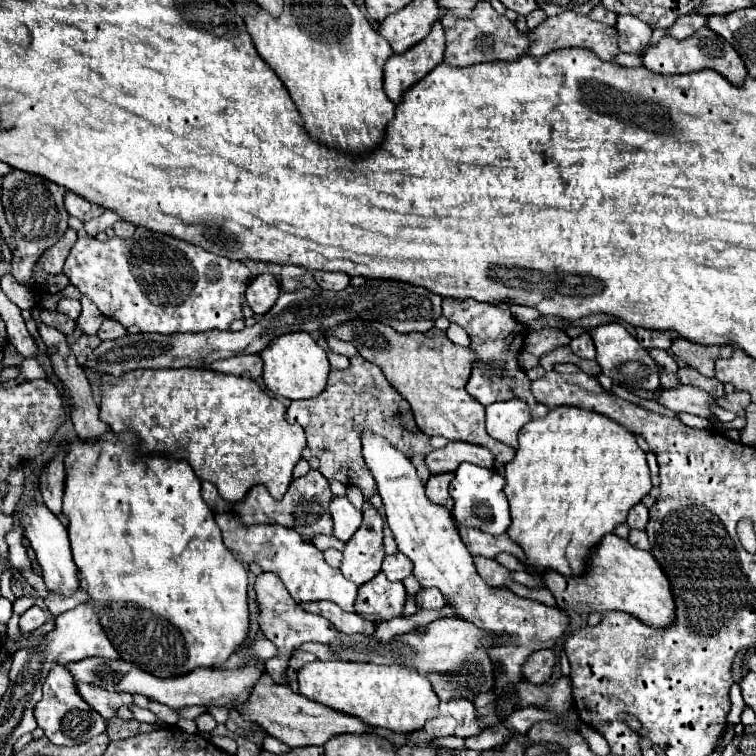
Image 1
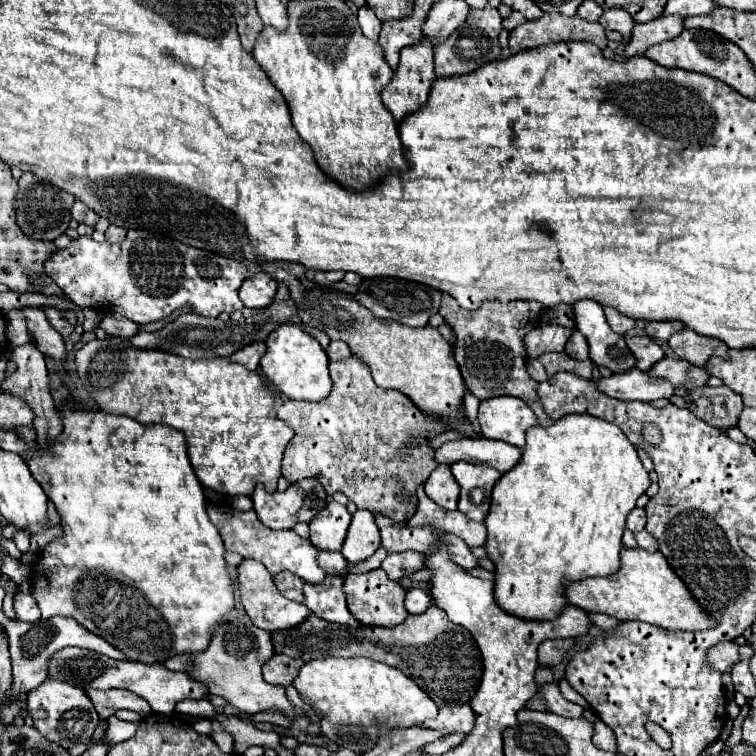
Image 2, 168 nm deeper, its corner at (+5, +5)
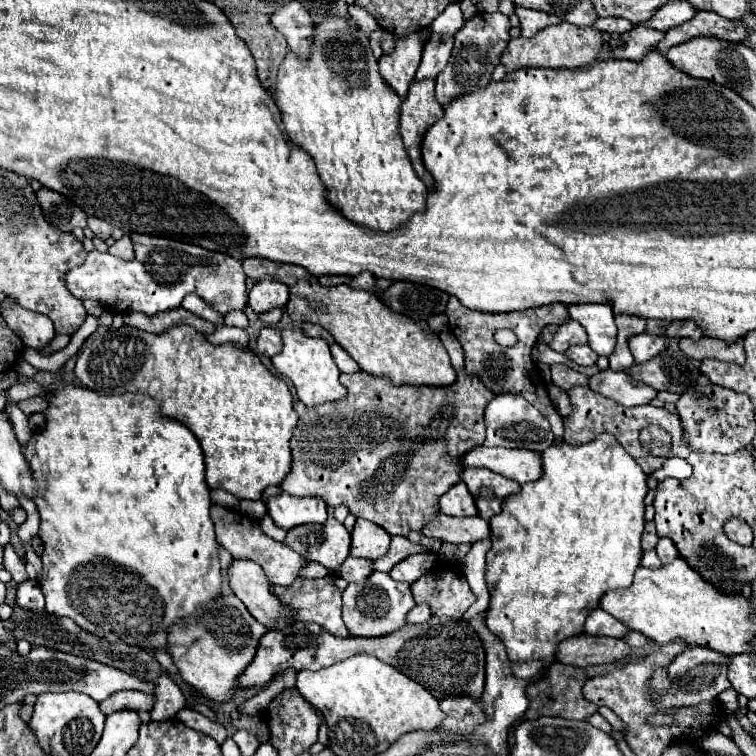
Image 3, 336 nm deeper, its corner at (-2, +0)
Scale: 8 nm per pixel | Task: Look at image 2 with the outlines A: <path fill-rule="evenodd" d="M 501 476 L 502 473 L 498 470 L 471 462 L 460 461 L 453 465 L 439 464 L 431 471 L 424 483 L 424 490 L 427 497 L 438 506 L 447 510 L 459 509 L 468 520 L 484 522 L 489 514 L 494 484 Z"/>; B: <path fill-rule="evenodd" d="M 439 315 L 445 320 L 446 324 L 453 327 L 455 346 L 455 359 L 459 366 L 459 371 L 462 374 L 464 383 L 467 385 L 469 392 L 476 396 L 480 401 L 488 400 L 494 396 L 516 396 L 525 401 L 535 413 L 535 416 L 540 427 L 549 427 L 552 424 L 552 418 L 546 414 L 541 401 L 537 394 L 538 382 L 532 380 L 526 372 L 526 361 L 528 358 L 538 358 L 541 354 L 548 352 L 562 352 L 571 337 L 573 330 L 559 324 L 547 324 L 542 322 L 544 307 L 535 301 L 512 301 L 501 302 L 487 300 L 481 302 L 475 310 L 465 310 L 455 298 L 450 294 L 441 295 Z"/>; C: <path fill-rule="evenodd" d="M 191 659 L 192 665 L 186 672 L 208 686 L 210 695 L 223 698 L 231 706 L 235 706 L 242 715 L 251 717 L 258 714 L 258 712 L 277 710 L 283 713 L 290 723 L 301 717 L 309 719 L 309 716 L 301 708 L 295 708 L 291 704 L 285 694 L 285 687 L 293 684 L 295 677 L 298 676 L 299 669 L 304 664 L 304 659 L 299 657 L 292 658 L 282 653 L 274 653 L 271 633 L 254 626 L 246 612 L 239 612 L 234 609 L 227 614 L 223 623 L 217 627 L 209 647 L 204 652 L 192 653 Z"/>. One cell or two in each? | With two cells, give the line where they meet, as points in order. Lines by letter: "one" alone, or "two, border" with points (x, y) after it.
A: two, border (450, 465), (452, 476), (459, 488), (456, 501), (457, 508)
B: two, border (541, 321), (524, 336), (523, 345), (528, 357)
C: two, border (274, 653), (264, 662), (261, 667), (261, 674), (270, 683), (284, 687)

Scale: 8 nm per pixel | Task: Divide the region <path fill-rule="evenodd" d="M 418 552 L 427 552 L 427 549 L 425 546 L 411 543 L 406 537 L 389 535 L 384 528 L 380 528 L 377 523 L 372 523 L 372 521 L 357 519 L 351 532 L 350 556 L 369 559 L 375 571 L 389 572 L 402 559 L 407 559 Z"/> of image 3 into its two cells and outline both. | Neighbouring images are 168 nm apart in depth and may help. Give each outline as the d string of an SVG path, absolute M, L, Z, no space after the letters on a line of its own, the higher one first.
M357 519L351 532L350 556L369 559L371 562L384 558L390 542L391 535L377 523Z
M391 536L387 554L384 555L384 558L372 561L371 565L375 571L389 572L402 559L407 559L410 555L418 552L427 552L427 549L425 546L411 543L406 537Z

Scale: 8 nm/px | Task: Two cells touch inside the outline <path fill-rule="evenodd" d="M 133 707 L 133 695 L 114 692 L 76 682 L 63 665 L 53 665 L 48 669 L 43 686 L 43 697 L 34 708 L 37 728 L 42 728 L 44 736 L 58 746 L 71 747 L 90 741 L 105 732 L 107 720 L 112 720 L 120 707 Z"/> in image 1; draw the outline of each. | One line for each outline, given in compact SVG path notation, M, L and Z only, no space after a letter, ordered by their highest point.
M53 665L48 669L43 686L43 697L34 708L37 728L42 728L44 736L58 746L71 747L90 741L105 732L107 720L81 699L76 681L63 665Z
M76 682L76 687L81 699L98 711L104 720L112 720L118 709L124 705L129 708L135 705L133 695L130 693L108 691L102 687L80 682Z

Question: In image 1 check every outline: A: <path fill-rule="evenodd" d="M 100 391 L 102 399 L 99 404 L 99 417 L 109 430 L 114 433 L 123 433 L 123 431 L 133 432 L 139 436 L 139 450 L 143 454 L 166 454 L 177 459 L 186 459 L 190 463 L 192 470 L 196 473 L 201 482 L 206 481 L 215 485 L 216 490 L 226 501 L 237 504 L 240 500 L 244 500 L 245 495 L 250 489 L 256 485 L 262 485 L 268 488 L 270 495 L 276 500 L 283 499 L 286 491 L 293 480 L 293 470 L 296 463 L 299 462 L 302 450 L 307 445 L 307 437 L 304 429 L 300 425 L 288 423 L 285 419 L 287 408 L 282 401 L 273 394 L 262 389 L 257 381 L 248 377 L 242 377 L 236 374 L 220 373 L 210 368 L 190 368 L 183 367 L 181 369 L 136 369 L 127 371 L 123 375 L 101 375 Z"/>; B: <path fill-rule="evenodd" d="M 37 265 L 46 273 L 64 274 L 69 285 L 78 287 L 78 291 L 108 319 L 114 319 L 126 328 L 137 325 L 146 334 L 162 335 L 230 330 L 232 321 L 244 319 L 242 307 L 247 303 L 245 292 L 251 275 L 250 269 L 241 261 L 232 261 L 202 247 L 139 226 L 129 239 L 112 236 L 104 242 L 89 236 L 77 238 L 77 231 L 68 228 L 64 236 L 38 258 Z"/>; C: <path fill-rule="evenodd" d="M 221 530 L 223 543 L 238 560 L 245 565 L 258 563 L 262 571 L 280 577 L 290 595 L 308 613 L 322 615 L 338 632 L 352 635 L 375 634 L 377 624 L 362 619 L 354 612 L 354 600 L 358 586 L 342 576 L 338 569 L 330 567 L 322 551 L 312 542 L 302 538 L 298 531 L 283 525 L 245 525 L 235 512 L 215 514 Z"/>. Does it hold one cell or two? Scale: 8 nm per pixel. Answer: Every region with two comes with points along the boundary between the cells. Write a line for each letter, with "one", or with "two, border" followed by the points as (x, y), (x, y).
A: one
B: two, border (77, 238), (65, 256), (61, 272)
C: two, border (298, 603), (308, 600), (330, 600), (340, 607), (353, 612)

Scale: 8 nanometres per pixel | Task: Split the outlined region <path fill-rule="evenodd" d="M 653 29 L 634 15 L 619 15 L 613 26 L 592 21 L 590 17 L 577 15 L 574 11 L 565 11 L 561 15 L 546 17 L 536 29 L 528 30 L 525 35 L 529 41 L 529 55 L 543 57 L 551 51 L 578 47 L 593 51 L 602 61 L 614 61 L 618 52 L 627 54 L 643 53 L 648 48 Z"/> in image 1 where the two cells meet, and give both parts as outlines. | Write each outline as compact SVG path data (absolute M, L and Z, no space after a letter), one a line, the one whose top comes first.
M565 11L561 15L546 17L536 29L528 30L525 33L529 41L529 55L543 57L551 51L578 47L593 51L602 61L614 61L620 48L618 46L618 35L614 26L605 25L598 21L592 21L590 17L577 15L574 11Z
M619 15L613 25L618 35L620 52L643 53L648 48L653 29L634 15Z

